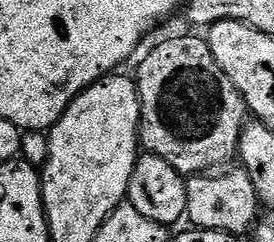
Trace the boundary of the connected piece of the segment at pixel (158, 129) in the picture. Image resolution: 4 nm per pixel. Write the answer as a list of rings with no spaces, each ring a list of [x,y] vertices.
[[[201,34],[182,35],[179,39],[166,39],[159,47],[154,47],[142,59],[138,67],[136,82],[138,84],[138,100],[142,102],[142,122],[138,124],[138,138],[141,146],[156,157],[164,157],[172,169],[176,169],[184,177],[201,175],[222,169],[238,153],[238,142],[242,136],[242,128],[248,122],[248,108],[242,95],[232,85],[232,81],[216,65],[216,57],[212,57],[212,49]]]

